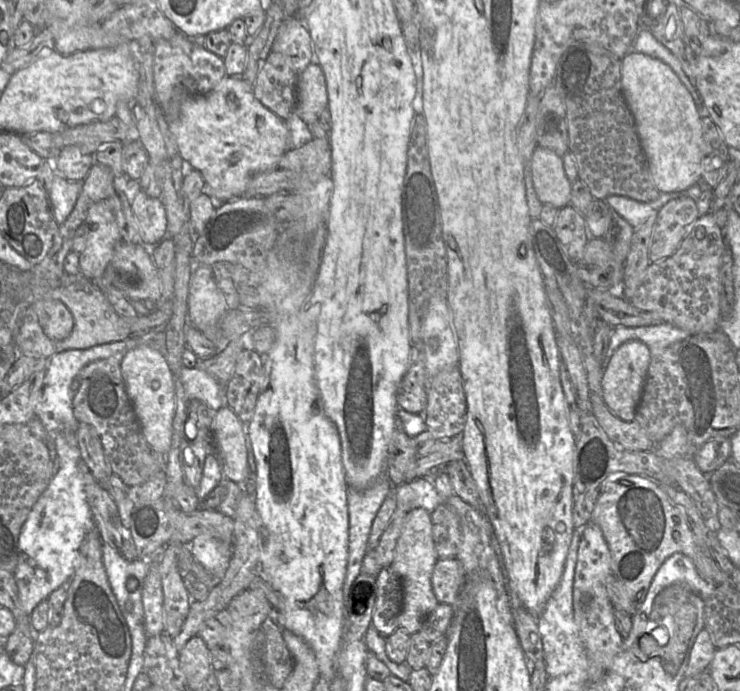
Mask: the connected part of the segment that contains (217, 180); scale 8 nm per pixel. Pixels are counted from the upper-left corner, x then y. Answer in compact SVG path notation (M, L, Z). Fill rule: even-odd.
M242 74L225 75L209 93L185 97L179 105L178 116L167 118L169 131L182 159L202 174L205 181L203 192L217 203L242 197L251 180L278 162L290 148L286 122L255 98L252 85L242 79Z

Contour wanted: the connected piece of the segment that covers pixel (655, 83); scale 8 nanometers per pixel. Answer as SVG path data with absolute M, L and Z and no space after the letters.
M630 50L621 59L621 87L633 117L651 180L660 193L679 192L701 182L702 122L694 100L674 71L659 59Z

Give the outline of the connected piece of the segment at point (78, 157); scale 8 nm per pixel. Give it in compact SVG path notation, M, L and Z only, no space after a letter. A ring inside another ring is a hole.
M65 146L56 157L56 175L68 181L83 181L93 164L92 154L81 152L78 146Z

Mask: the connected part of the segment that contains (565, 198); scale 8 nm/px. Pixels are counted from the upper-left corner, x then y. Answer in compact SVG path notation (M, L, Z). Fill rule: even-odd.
M537 145L531 157L531 174L535 192L542 204L557 209L570 205L572 183L566 176L562 157Z

